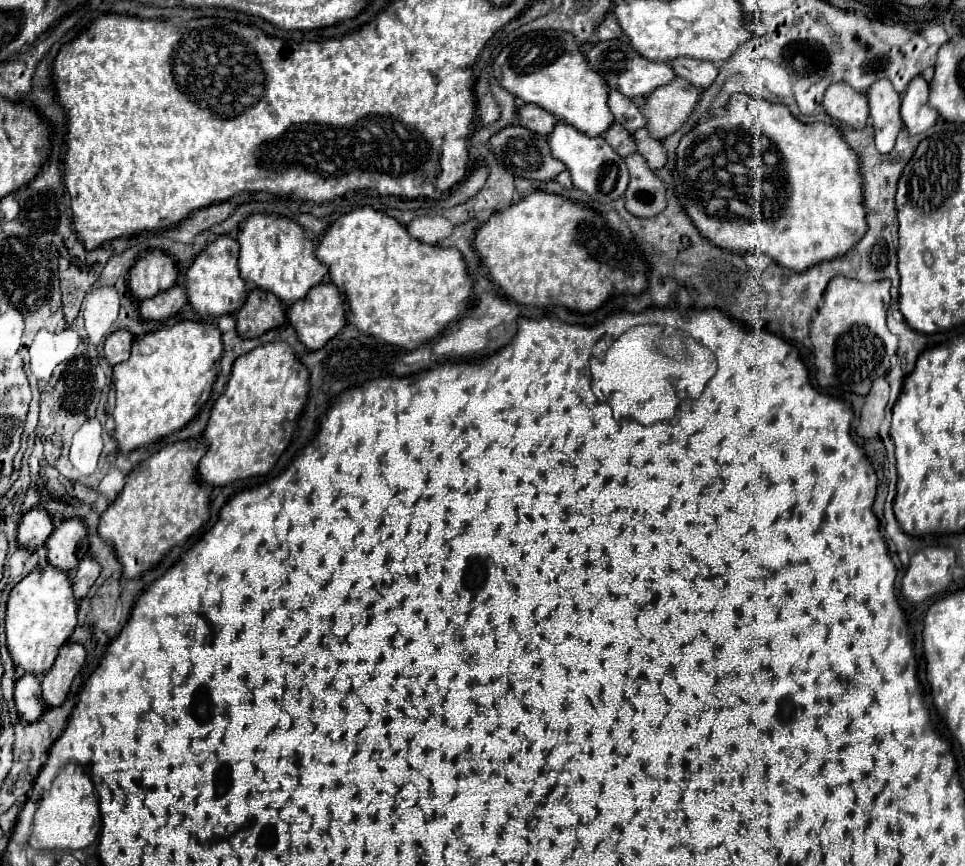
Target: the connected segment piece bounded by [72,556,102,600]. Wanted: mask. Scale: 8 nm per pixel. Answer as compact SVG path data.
M86 556L78 568L76 568L76 576L74 576L74 596L80 600L86 596L86 592L90 590L90 586L96 582L96 578L100 576L102 572L102 566L92 558L92 556Z

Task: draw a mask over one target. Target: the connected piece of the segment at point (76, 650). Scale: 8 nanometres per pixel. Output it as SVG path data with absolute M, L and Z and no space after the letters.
M68 642L60 648L54 666L42 676L42 696L48 706L60 706L72 686L74 676L86 662L86 648L76 642Z

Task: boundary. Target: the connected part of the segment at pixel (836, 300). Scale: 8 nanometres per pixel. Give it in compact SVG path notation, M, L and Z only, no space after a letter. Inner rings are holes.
M836 276L830 280L824 292L824 304L818 310L818 316L812 322L810 338L814 346L814 364L816 364L816 382L822 388L838 388L842 392L854 392L866 396L876 378L884 376L890 368L890 358L898 350L898 338L886 326L886 310L890 304L890 282L860 282L844 276Z

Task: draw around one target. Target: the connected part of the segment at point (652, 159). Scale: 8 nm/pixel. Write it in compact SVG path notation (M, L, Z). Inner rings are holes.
M646 128L634 132L634 138L636 138L636 144L638 144L638 154L646 156L650 168L660 170L660 168L666 166L668 154L666 154L666 148L662 146L662 140L652 138Z

